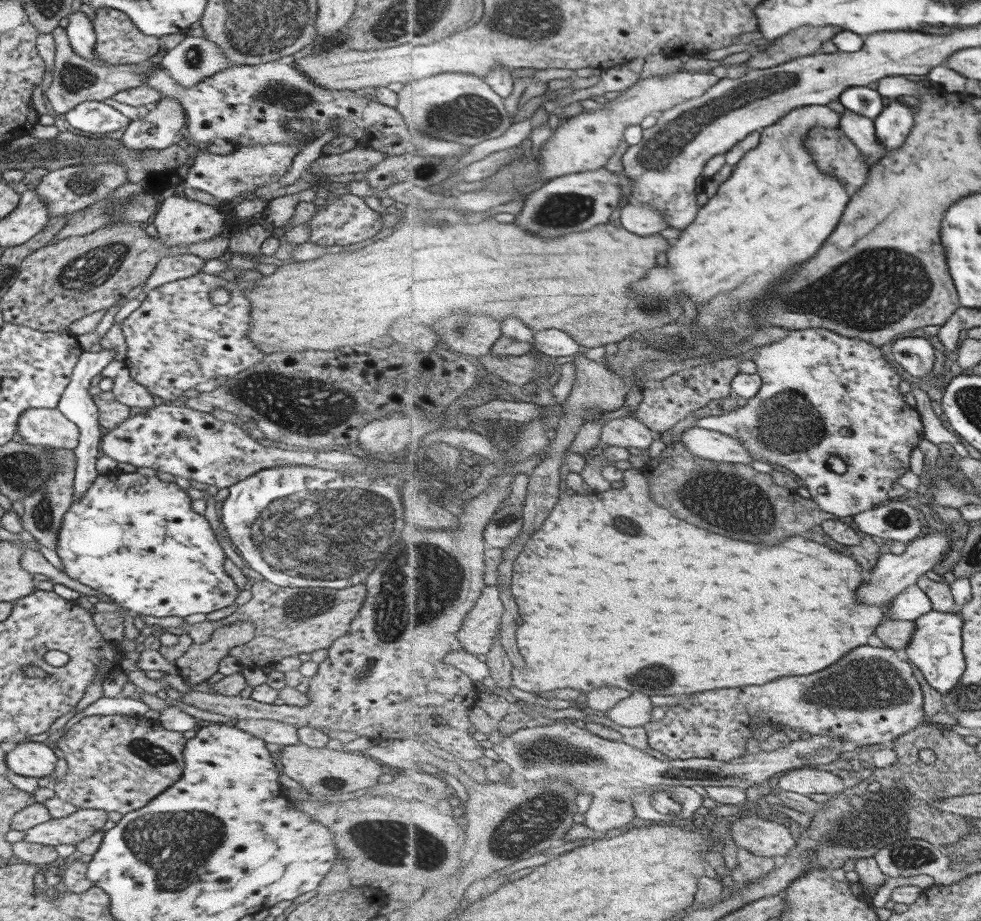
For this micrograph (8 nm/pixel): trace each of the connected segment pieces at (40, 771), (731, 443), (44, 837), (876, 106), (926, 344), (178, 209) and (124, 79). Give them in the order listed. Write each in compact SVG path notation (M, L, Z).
M21 742L7 753L7 768L16 775L44 778L49 777L58 762L52 745L40 742Z
M691 427L682 434L682 441L694 455L716 462L752 464L755 460L741 440L724 432Z
M76 809L64 818L50 819L26 831L24 842L47 846L78 845L94 833L102 831L108 822L108 813L102 809Z
M863 86L850 87L844 91L840 101L846 108L875 120L887 110L884 96L878 92L878 89L873 90Z
M904 337L893 345L895 360L910 374L924 381L936 372L936 346L923 337Z
M172 195L165 198L154 216L154 226L158 231L160 243L166 247L192 245L220 236L222 230L229 225L231 218L220 207L200 203L183 195Z
M64 27L52 30L55 42L55 72L50 87L46 90L50 106L58 115L66 114L72 108L86 101L102 101L114 96L117 92L136 88L145 84L147 72L158 63L158 58L144 63L132 63L107 67L95 65L85 58L78 56L69 44L69 36Z

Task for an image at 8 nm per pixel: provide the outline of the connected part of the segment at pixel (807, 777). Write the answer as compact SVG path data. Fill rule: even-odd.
M814 767L796 769L787 773L781 778L780 788L800 794L828 794L838 795L846 790L846 780L836 776L834 772L818 770Z

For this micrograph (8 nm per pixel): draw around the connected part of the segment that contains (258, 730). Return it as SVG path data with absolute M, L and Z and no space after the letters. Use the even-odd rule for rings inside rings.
M237 720L234 723L238 729L256 736L266 743L280 745L284 748L287 745L298 745L298 728L286 723L278 723L272 720Z

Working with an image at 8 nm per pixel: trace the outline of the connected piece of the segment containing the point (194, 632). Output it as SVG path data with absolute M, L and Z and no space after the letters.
M264 579L263 581L255 581L251 587L251 591L253 595L248 602L244 605L240 605L231 615L218 621L208 621L208 619L206 619L202 622L189 624L184 618L178 618L177 616L162 616L162 618L158 618L158 616L138 614L134 619L141 617L148 627L156 624L167 629L168 627L179 625L188 632L193 643L197 644L208 642L213 636L213 632L215 632L216 628L220 628L225 624L232 624L238 620L247 620L255 626L255 635L248 642L232 648L228 654L236 657L243 667L261 668L280 662L280 660L286 658L286 656L298 655L309 657L314 650L322 650L322 648L327 649L337 638L348 634L352 619L360 610L364 599L367 598L367 585L365 582L343 589L328 587L280 588L280 586Z

